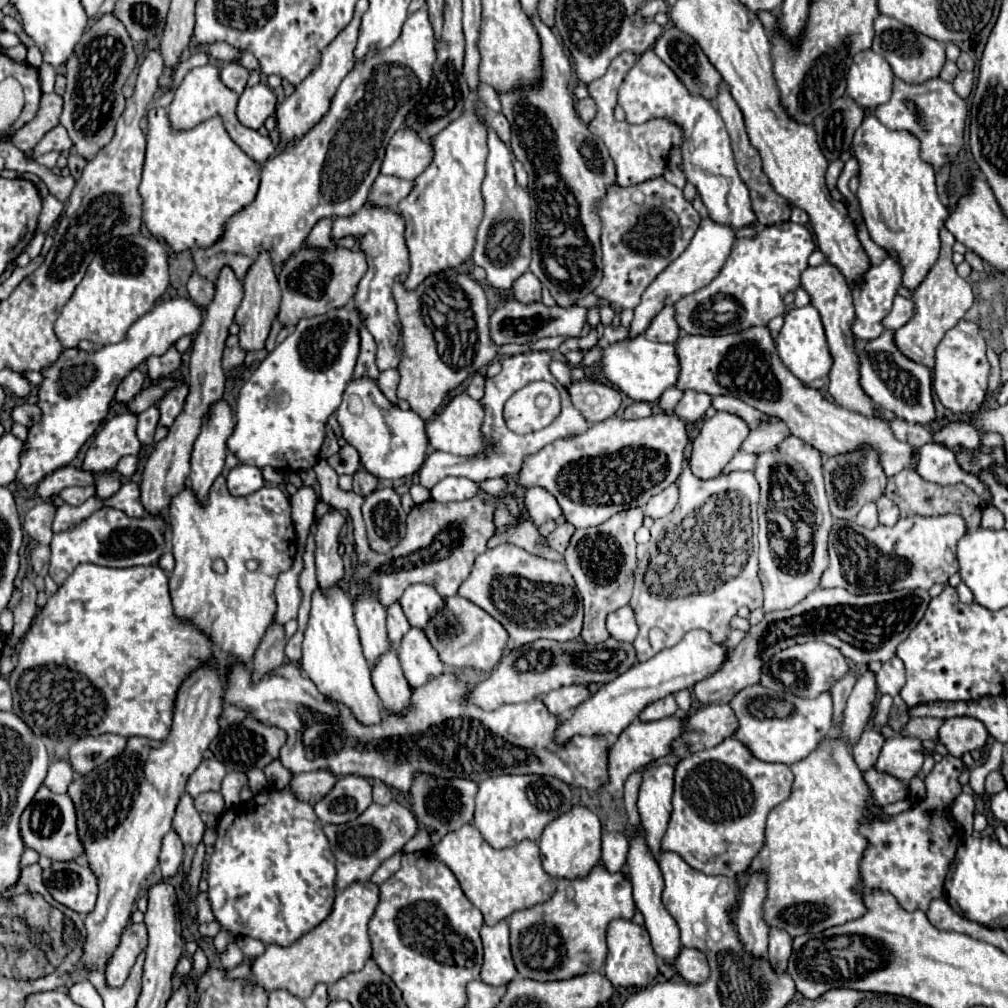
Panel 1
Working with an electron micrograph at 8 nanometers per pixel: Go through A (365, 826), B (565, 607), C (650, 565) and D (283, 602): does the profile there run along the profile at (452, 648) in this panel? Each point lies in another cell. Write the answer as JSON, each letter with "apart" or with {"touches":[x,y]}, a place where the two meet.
{"A":"apart","B":{"touches":[490,615]},"C":"apart","D":"apart"}

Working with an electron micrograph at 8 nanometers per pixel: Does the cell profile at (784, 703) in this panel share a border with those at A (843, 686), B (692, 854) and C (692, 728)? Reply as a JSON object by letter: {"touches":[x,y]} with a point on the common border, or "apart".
{"A":{"touches":[833,707]},"B":{"touches":[756,756]},"C":{"touches":[736,717]}}

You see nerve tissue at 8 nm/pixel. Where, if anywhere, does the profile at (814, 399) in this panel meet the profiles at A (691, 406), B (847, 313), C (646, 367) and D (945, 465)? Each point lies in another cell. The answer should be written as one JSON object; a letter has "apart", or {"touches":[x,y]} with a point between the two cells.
{"A":{"touches":[699,391]},"B":{"touches":[851,409]},"C":{"touches":[678,364]},"D":{"touches":[918,459]}}

